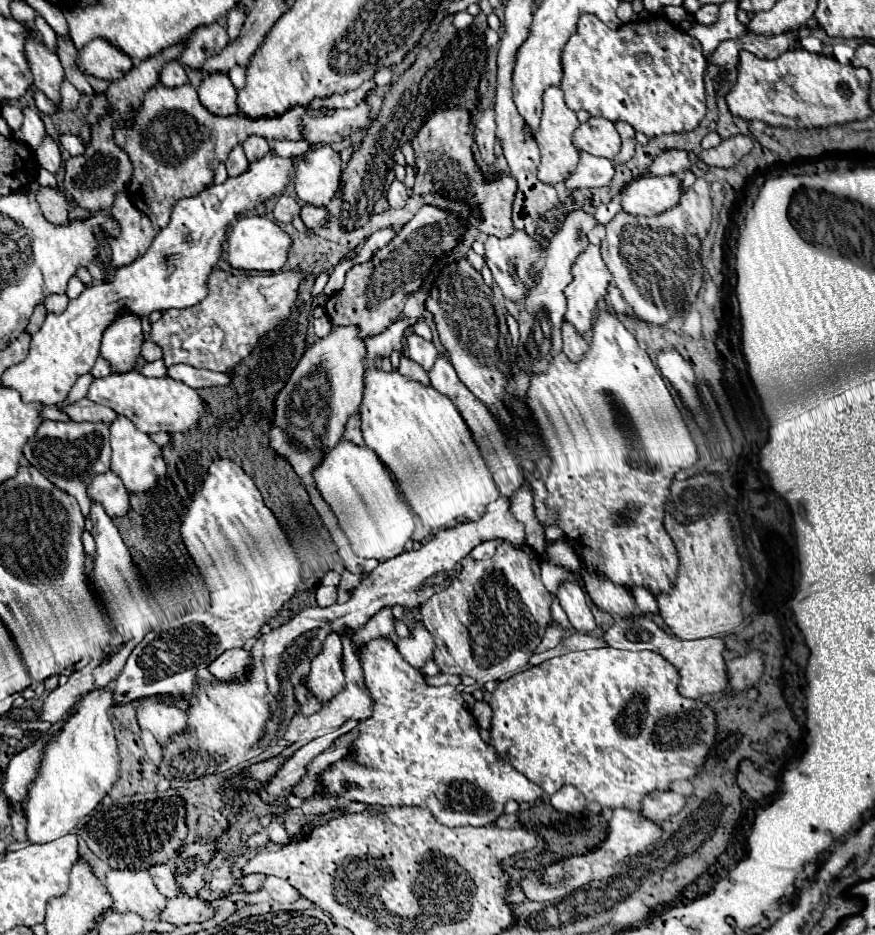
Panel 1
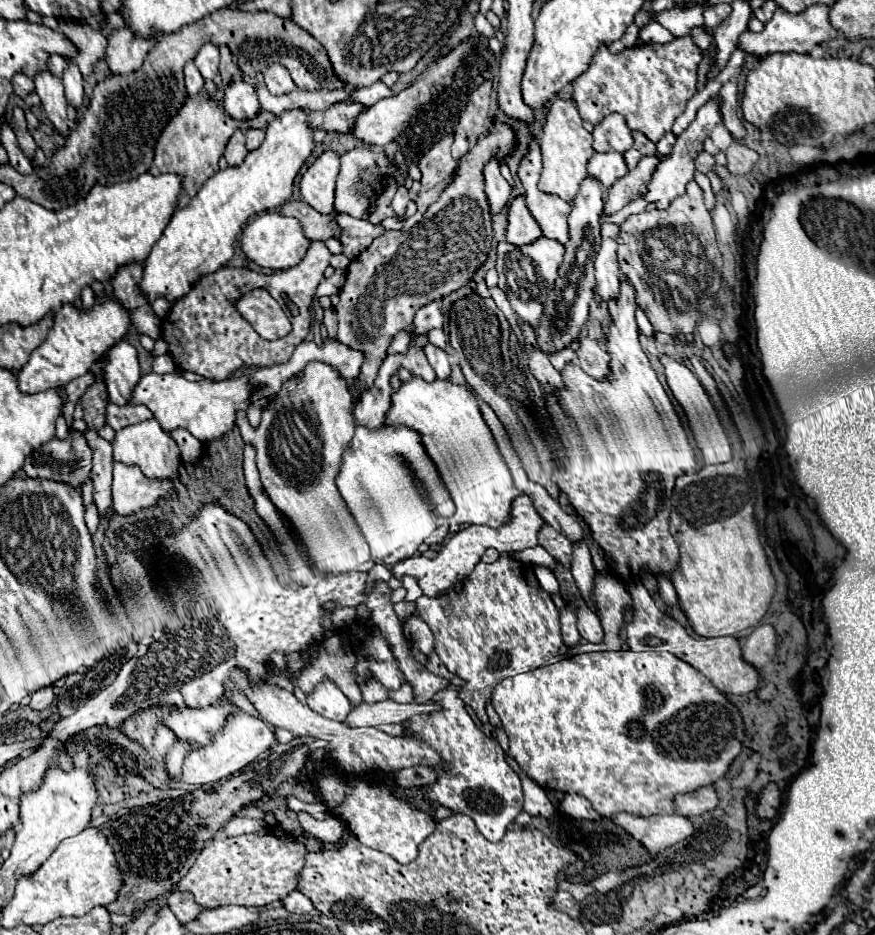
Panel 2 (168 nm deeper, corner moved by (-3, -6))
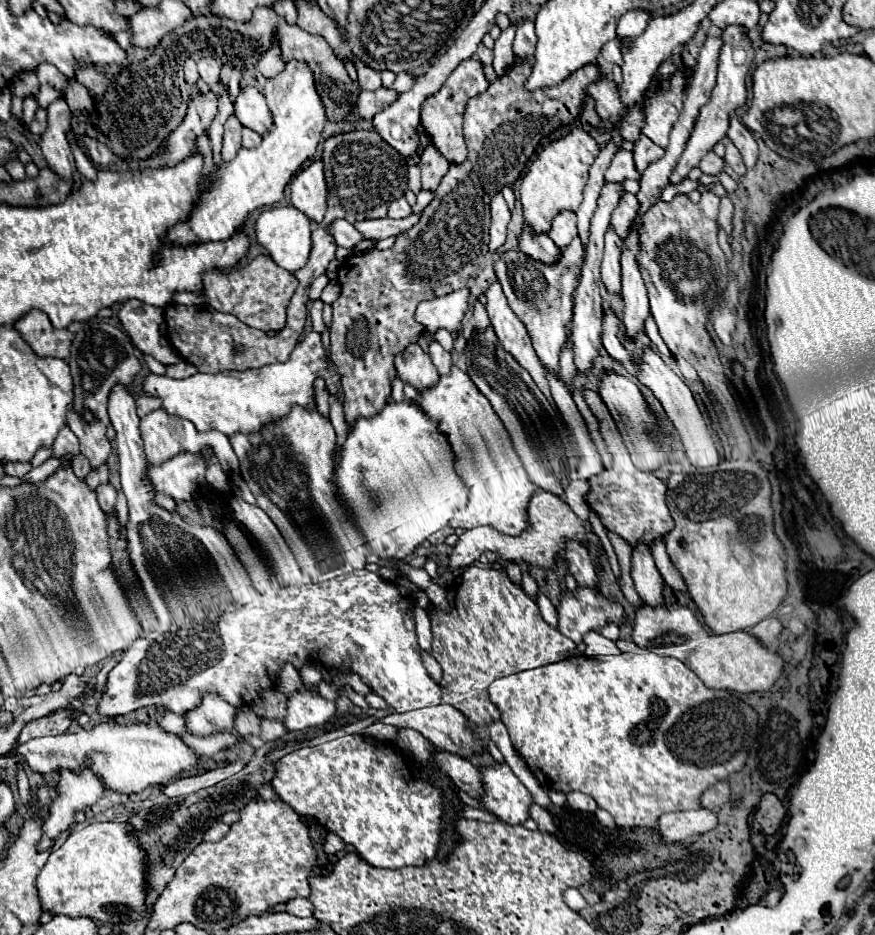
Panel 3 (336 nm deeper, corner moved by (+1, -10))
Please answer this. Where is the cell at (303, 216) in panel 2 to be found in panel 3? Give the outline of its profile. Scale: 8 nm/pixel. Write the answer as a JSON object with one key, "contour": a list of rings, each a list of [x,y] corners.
{"contour":[[[335,220],[327,226],[327,230],[335,238],[337,246],[343,246],[343,248],[353,248],[357,242],[363,240],[363,236],[347,220]]]}

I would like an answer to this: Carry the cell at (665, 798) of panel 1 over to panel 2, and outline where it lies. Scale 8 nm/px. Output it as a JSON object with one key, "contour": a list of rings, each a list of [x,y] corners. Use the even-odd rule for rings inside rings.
{"contour":[[[703,786],[701,790],[681,794],[681,798],[677,798],[677,802],[675,802],[675,812],[689,814],[693,818],[693,816],[701,816],[705,812],[715,810],[717,804],[719,804],[719,798],[715,792],[715,786],[713,786],[713,790],[711,790],[711,786]],[[711,804],[713,804],[713,808],[711,808]]]}

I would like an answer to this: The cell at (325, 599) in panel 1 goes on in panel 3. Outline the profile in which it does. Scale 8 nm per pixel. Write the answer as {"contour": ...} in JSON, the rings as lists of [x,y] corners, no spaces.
{"contour":[[[301,688],[299,692],[289,696],[287,716],[283,720],[283,726],[287,730],[303,730],[309,726],[319,726],[329,722],[335,712],[337,712],[335,702],[325,700],[317,692]]]}

